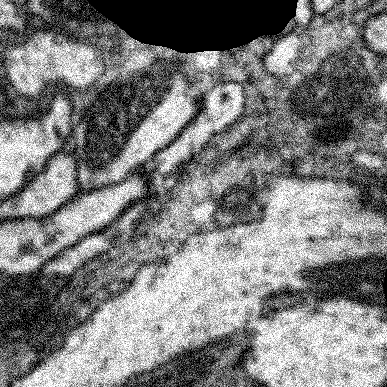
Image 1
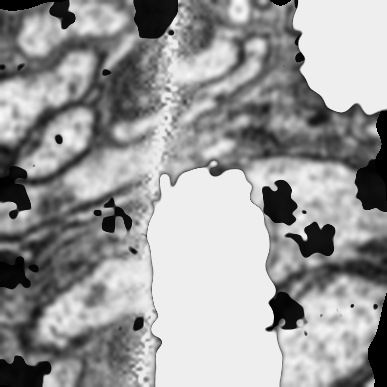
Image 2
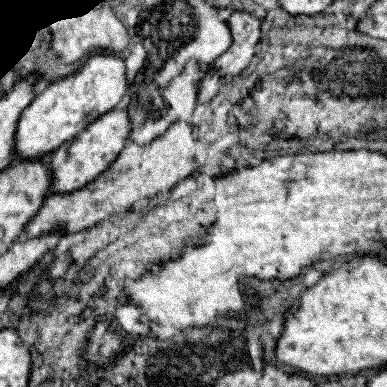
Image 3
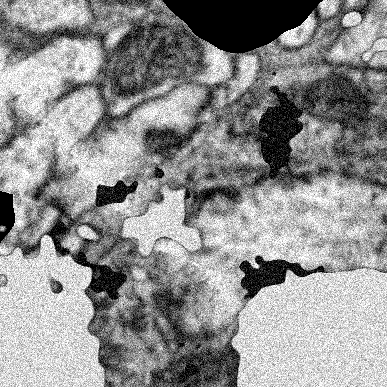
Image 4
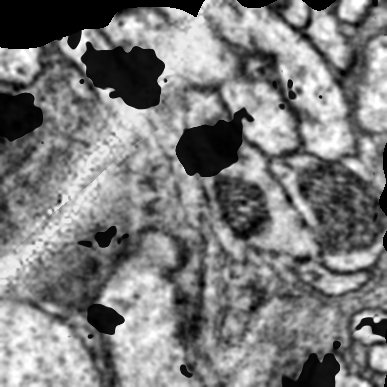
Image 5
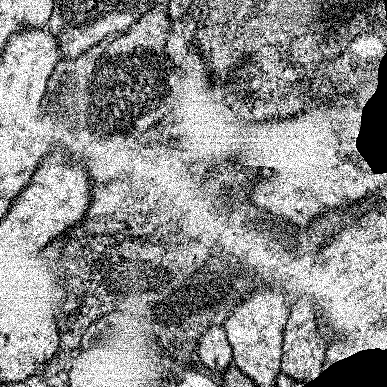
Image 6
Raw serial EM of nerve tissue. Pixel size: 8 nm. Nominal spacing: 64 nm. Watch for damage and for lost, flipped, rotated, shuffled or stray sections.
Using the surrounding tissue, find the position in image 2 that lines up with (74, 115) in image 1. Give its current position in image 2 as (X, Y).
(93, 72)

